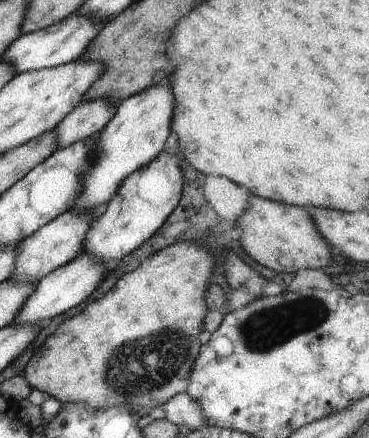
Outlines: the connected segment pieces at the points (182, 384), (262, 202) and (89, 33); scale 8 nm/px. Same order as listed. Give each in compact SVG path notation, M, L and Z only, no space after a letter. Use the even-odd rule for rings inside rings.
M176 242L160 252L156 252L156 256L150 256L148 260L144 260L134 272L128 272L124 274L112 290L108 290L104 296L100 296L98 300L90 302L80 314L76 314L74 318L70 320L64 320L56 332L52 336L48 336L48 340L44 342L44 346L40 346L34 356L30 358L30 362L22 371L23 378L27 381L27 384L31 389L38 389L44 393L46 397L53 397L58 400L61 405L67 403L87 405L92 409L106 409L113 407L142 407L142 408L154 408L160 407L165 404L172 396L179 393L185 393L188 387L188 378L192 373L198 352L200 351L201 345L199 335L204 330L203 323L204 318L208 312L208 308L205 304L205 293L208 284L212 281L211 268L214 266L216 258L202 245L199 243L192 242Z
M251 195L249 206L240 214L235 226L241 231L239 241L246 254L276 273L296 273L330 265L331 252L327 241L318 233L308 208Z
M76 12L50 27L26 35L22 34L6 50L1 62L11 67L11 70L18 75L27 71L58 67L76 61L86 51L88 44L91 44L91 41L100 33L103 26L104 21L82 17Z

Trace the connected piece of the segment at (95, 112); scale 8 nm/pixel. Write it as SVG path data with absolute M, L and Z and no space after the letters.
M103 99L80 103L53 129L57 148L67 148L100 133L115 110Z

